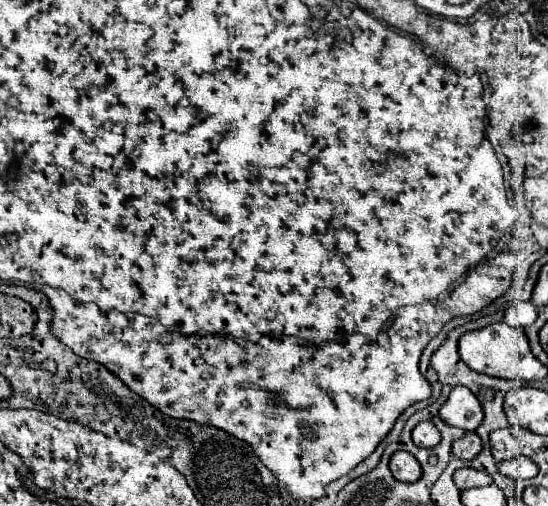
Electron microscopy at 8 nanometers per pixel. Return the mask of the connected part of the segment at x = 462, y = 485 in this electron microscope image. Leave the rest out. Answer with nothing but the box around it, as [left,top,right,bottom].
[453,468,491,490]

